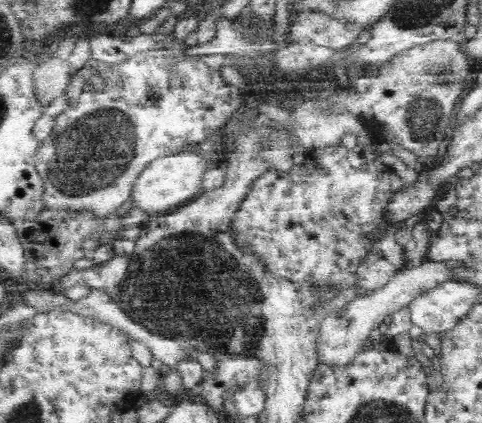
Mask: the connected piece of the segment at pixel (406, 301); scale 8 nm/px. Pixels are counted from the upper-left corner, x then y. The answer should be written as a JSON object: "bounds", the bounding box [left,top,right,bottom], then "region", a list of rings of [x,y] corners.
{"bounds":[318,260,465,365],"region":[[[428,260],[422,266],[398,270],[396,275],[382,288],[374,289],[371,296],[355,301],[347,312],[344,312],[344,315],[332,316],[322,324],[322,332],[318,338],[319,361],[332,361],[337,365],[350,360],[363,344],[368,343],[368,336],[372,329],[388,321],[389,317],[400,308],[410,306],[416,298],[429,292],[428,290],[437,288],[447,281],[461,281],[464,268],[465,262],[458,260],[444,260],[444,262]]]}

